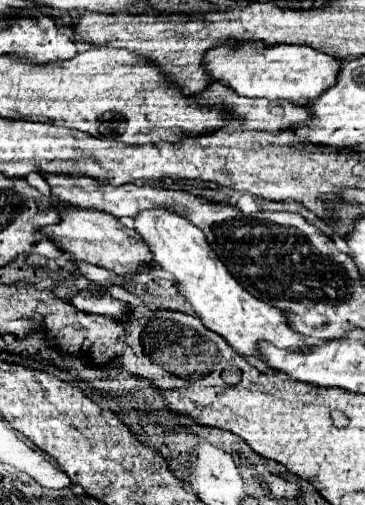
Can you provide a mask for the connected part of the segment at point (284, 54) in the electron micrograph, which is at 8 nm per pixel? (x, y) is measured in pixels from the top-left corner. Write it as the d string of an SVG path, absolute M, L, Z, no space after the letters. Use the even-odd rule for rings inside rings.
M229 43L211 49L205 55L205 69L211 73L215 81L229 83L229 87L243 97L265 97L265 99L287 99L291 103L309 103L317 99L325 89L337 83L341 59L329 57L327 53L303 45L265 47L263 43L245 43L245 45Z

